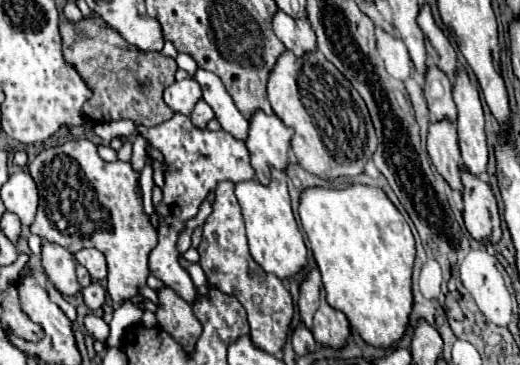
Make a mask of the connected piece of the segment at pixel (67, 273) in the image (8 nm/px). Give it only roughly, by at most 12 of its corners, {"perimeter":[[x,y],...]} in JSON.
{"perimeter":[[44,242],[42,268],[64,296],[82,286],[66,248]]}

